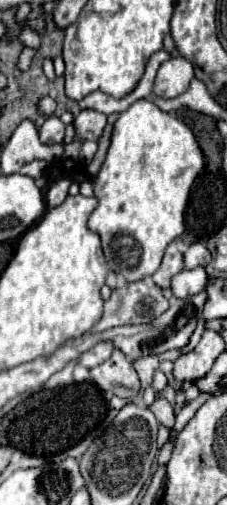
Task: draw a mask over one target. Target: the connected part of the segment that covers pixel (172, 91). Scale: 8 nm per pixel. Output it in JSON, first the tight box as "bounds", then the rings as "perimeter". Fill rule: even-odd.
{"bounds":[154,57,194,99],"perimeter":[[[170,57],[158,69],[156,83],[154,83],[154,93],[162,99],[178,97],[190,87],[192,79],[194,79],[192,63],[184,57]]]}

